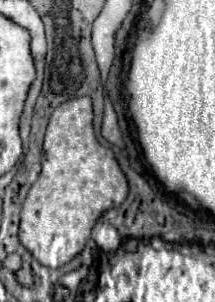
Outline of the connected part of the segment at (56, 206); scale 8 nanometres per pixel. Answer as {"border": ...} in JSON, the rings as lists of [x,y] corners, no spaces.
{"border":[[[89,96],[67,100],[53,110],[43,146],[43,170],[23,202],[19,242],[43,266],[59,268],[85,248],[99,216],[123,204],[129,186],[111,148],[101,146],[95,138]]]}

